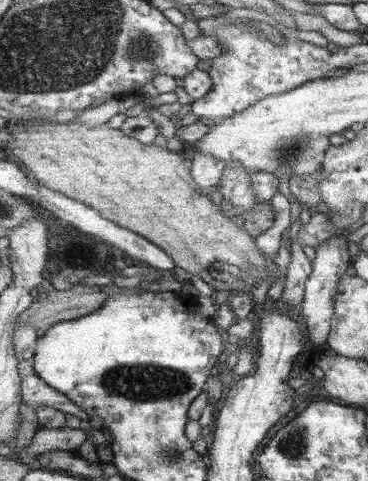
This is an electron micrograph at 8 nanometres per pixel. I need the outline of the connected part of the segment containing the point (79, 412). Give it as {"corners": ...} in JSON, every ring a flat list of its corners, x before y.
{"corners":[[21,359,19,372,23,378,22,398,33,410,40,405,49,406,50,410,56,409,72,414,76,417,84,417,84,409,74,403,66,393,58,391,57,388,50,386,45,380,42,380,35,372,34,360]]}

